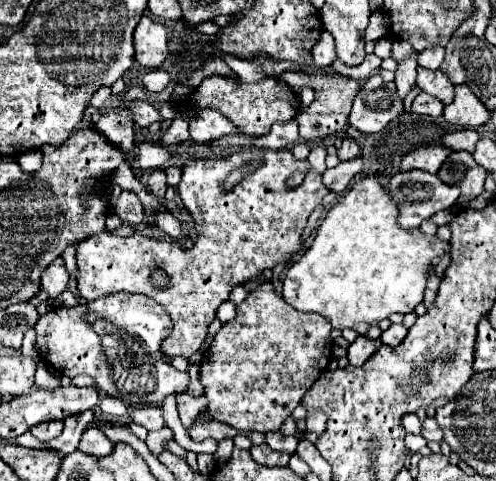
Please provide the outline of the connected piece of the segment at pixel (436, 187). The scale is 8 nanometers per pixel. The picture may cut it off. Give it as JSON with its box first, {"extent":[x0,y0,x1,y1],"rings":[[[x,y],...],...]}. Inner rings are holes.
{"extent":[389,171,459,229],"rings":[[[407,171],[407,173],[397,173],[395,177],[391,177],[389,181],[389,195],[399,203],[401,207],[401,215],[399,215],[399,223],[405,229],[415,229],[420,227],[421,221],[433,217],[437,211],[441,209],[449,209],[457,203],[459,197],[459,187],[451,187],[445,185],[437,175],[429,175],[425,171]]]}

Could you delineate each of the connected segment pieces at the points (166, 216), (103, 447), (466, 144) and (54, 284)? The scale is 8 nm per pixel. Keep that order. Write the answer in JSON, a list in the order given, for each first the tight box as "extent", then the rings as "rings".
[{"extent":[155,213,181,239],"rings":[[[159,213],[155,219],[157,219],[157,227],[165,231],[171,239],[181,239],[181,225],[171,213]]]},{"extent":[79,425,113,457],"rings":[[[91,425],[91,427],[87,427],[83,431],[79,451],[85,451],[85,453],[95,455],[95,457],[105,457],[105,455],[109,455],[113,451],[113,443],[103,435],[101,429]]]},{"extent":[443,129,479,153],"rings":[[[457,129],[453,133],[447,133],[443,137],[443,145],[453,151],[469,151],[473,153],[473,147],[479,139],[479,133],[473,129]]]},{"extent":[41,257,69,301],"rings":[[[57,257],[41,275],[41,289],[49,295],[49,301],[55,301],[59,293],[67,289],[69,283],[69,273],[65,269],[63,257]]]}]

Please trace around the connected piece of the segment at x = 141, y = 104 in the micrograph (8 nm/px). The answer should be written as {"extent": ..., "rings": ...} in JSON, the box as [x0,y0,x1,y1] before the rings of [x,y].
{"extent":[131,101,165,127],"rings":[[[135,101],[133,103],[133,107],[131,107],[131,111],[133,111],[133,119],[135,119],[135,123],[139,125],[139,127],[149,127],[151,123],[163,123],[165,119],[159,115],[159,111],[153,107],[153,105],[149,105],[147,101]]]}

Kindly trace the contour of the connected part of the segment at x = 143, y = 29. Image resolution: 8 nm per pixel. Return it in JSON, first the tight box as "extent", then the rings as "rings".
{"extent":[133,17,169,69],"rings":[[[143,17],[139,21],[133,35],[133,43],[135,43],[137,63],[147,69],[159,69],[169,55],[165,27],[149,17]]]}

